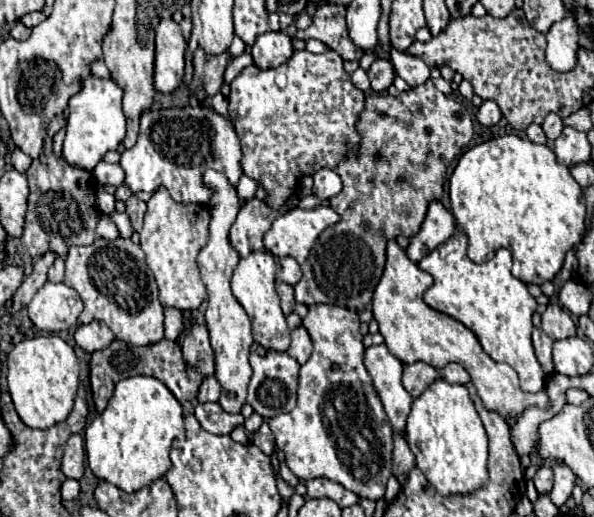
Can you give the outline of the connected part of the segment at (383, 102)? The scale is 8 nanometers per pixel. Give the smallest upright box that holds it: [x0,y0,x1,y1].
[295,81,473,311]

